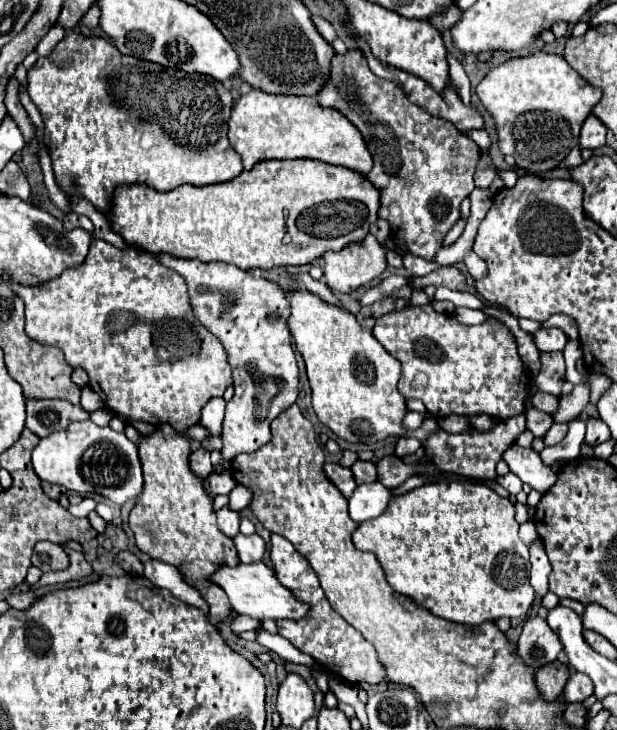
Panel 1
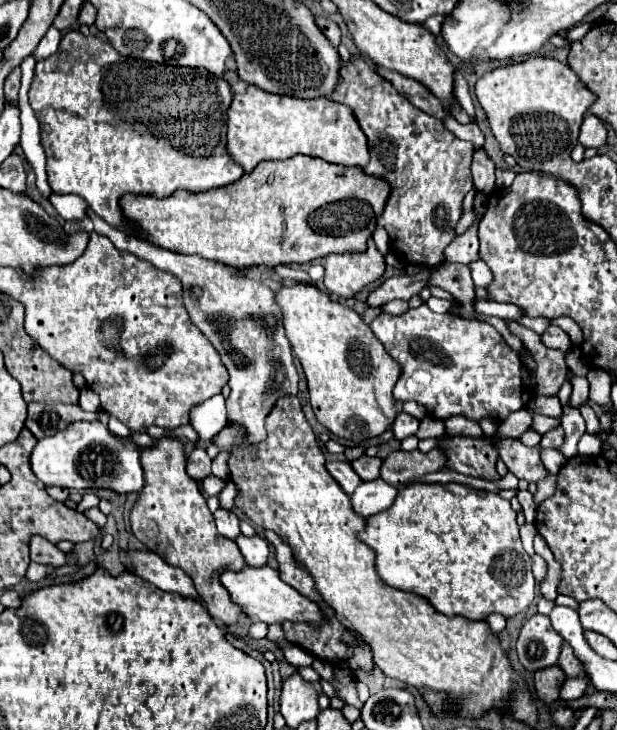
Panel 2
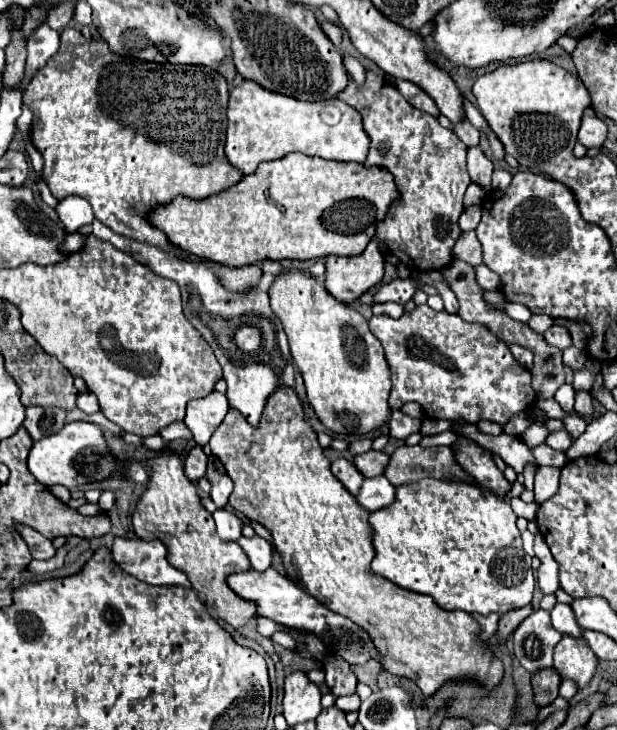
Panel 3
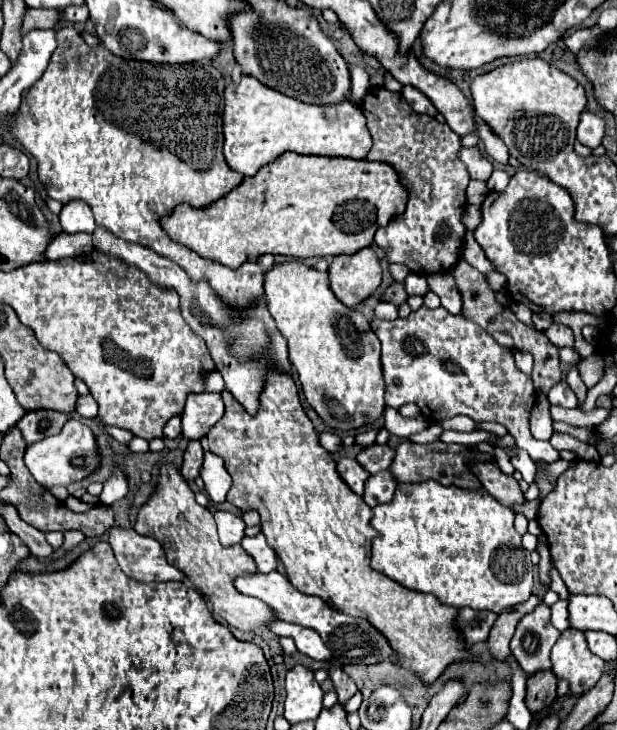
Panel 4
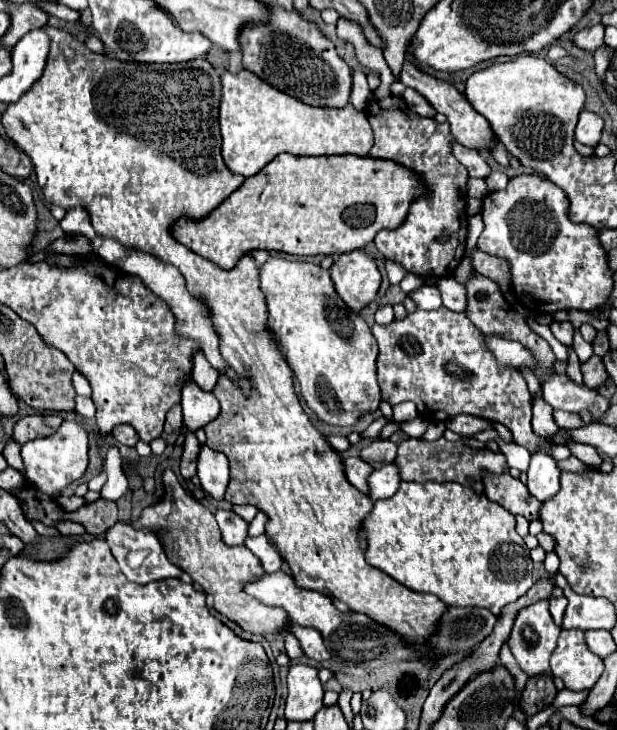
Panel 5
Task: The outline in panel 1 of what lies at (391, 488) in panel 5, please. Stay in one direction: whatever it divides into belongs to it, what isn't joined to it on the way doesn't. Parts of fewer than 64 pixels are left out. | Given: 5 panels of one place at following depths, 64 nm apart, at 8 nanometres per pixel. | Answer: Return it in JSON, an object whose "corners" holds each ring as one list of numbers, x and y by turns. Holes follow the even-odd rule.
{"corners":[[372,482,372,484,364,484,358,486,352,494,352,498,348,500,350,504,350,518,356,524,362,524,364,520,376,518,384,512,384,508,388,506,392,494,388,488,384,488,380,482]]}

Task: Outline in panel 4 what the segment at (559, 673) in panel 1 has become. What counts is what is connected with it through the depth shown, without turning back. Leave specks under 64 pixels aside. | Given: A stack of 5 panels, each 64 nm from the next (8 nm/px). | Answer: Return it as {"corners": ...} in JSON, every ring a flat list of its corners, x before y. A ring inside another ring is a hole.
{"corners":[[540,670,528,678,528,692,526,692,526,706,532,714,548,708,556,694,558,678,550,670]]}

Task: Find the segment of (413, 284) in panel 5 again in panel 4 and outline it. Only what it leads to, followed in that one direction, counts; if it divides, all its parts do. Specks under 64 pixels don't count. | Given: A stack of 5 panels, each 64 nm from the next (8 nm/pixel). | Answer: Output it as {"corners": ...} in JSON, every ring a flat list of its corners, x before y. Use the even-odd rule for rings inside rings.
{"corners":[[410,272,404,280,407,293,411,295,424,295,429,291,425,275]]}

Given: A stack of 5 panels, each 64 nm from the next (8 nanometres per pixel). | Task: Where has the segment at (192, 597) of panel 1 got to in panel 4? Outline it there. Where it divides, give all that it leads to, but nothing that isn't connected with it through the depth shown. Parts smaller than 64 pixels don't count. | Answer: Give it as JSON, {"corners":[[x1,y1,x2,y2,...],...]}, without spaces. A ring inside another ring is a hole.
{"corners":[[112,528,108,542,126,576,138,582,184,580,184,574,166,562,164,550,158,540,140,536,132,528]]}

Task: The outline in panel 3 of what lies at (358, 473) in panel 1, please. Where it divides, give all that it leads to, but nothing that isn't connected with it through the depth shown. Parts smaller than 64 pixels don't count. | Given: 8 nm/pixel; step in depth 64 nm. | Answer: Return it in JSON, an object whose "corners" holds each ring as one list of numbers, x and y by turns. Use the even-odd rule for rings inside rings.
{"corners":[[370,450,366,454,358,454,354,458,354,466,360,470,364,478,374,478,384,472,384,464,388,464,388,456,384,452]]}

